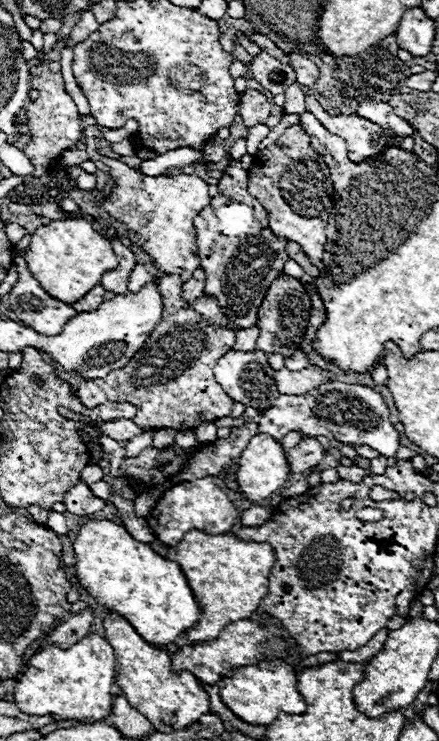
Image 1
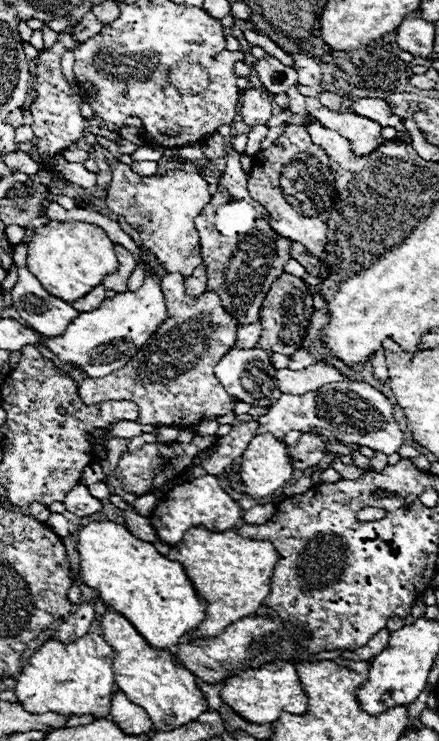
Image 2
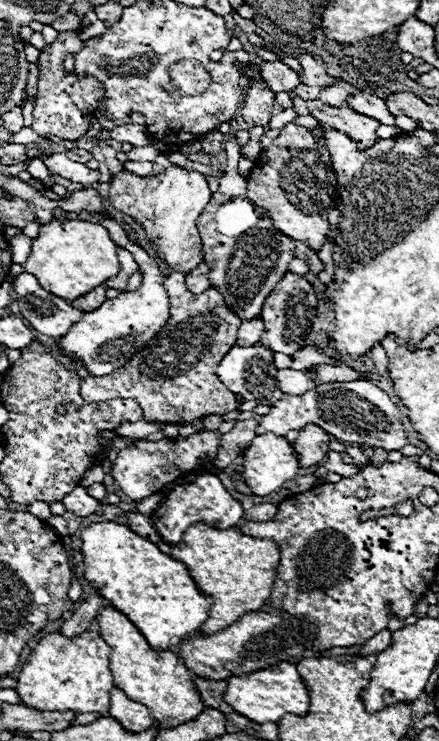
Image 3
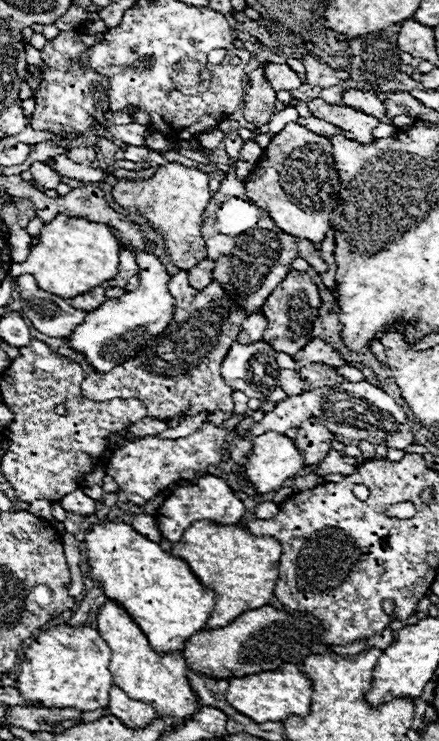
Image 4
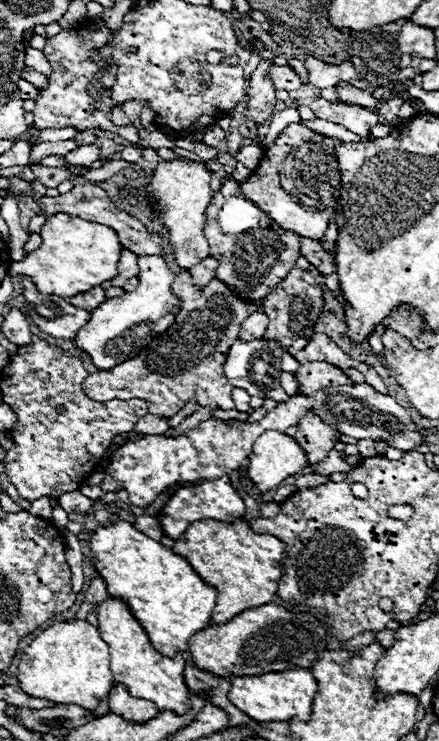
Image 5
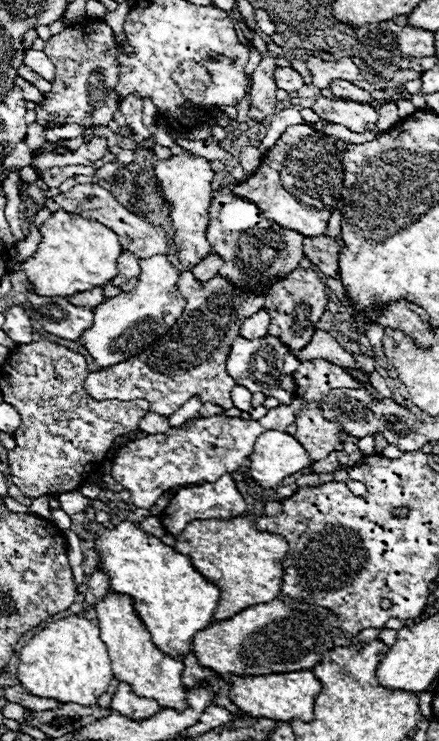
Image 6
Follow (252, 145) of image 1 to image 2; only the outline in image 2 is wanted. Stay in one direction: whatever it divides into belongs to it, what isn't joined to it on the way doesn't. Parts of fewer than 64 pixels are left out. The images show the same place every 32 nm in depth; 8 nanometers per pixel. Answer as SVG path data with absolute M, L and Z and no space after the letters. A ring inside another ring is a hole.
M254 126L248 132L248 146L246 146L246 156L254 158L260 152L260 142L266 138L268 128L266 126Z

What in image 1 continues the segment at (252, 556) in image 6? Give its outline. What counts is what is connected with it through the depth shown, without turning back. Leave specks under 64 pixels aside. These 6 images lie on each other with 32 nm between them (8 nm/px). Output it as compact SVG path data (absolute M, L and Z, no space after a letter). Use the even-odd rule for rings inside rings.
M192 530L184 536L184 540L170 548L168 554L166 554L168 560L172 562L178 562L184 576L188 578L190 582L190 588L196 596L196 600L200 600L200 606L204 606L204 612L202 612L202 618L200 618L200 624L196 624L196 628L190 628L186 634L190 638L190 642L206 642L206 640L212 640L220 634L220 630L236 620L242 620L242 618L248 618L256 612L260 600L268 594L268 576L270 576L270 570L276 562L276 554L272 550L270 544L266 542L246 542L242 538L238 538L236 534L232 532L224 532L224 534L216 534L216 536L210 536L202 530Z

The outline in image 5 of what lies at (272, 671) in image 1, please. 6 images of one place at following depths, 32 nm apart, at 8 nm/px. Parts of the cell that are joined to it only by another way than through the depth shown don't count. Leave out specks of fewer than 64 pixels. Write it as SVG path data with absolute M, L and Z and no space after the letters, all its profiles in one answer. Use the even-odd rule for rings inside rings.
M296 668L292 672L268 672L268 674L252 676L230 676L232 688L228 692L228 700L242 710L252 720L272 720L286 722L294 716L300 720L308 720L312 714L314 694L318 692L318 684L308 670Z

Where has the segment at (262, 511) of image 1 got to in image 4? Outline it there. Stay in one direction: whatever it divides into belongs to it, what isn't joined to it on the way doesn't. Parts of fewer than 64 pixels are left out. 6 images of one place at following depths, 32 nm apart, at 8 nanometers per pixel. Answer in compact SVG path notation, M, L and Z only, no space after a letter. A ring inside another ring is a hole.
M262 502L262 504L258 504L258 508L254 510L254 518L268 520L268 518L272 518L276 512L278 512L278 504L274 504L274 502Z

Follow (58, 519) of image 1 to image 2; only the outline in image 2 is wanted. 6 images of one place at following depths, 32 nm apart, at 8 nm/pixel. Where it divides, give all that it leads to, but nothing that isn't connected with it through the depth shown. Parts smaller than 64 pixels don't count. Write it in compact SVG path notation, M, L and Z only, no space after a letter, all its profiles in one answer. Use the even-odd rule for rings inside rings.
M51 513L50 518L46 521L46 525L60 537L66 537L70 534L68 520L62 514Z

